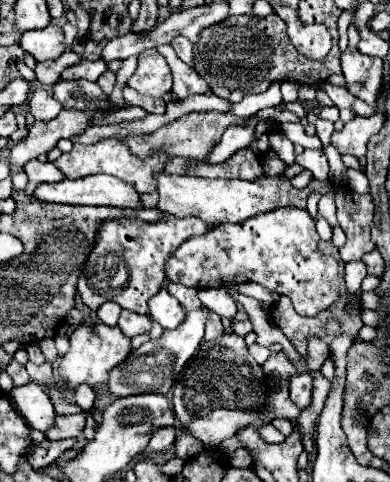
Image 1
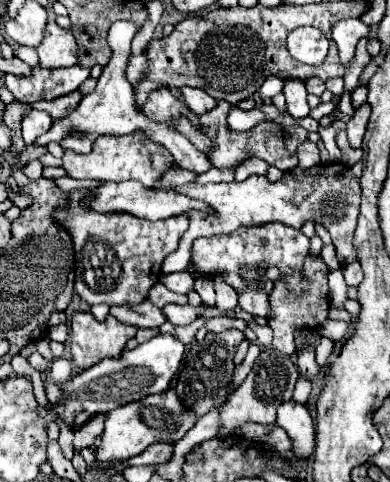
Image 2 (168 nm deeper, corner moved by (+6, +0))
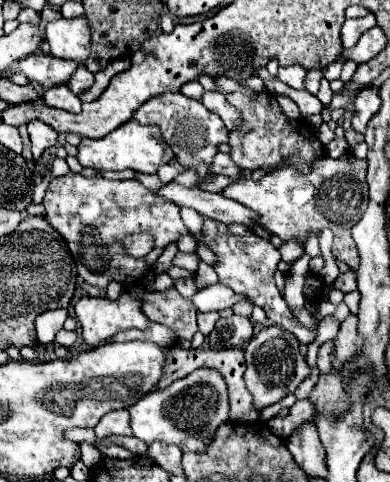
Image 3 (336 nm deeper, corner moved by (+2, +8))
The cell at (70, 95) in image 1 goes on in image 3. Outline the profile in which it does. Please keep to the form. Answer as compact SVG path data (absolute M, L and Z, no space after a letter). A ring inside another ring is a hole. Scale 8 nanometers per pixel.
M60 86L60 88L48 88L48 90L44 92L44 104L50 106L50 108L60 108L60 110L78 114L82 102L80 102L80 98L78 98L76 94L72 94L66 86Z

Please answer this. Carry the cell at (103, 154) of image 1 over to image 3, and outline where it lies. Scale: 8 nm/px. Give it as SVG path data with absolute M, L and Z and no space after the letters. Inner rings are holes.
M128 120L120 128L112 130L108 136L100 140L84 138L78 146L78 160L82 166L90 166L96 170L126 170L132 168L144 174L156 174L160 164L168 164L174 158L172 150L162 140L160 128L156 126L142 126L138 120Z

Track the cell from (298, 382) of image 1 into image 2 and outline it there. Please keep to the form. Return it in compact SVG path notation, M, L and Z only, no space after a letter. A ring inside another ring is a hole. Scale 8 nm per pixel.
M288 400L278 408L278 426L282 426L294 440L294 454L308 458L314 450L314 420L306 404Z

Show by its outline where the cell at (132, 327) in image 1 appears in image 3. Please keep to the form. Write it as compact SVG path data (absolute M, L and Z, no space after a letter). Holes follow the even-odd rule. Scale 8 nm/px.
M142 288L132 290L142 298L142 312L158 324L164 324L176 332L178 338L192 338L198 332L196 306L192 300L182 298L178 290L166 288L164 292L146 292Z

